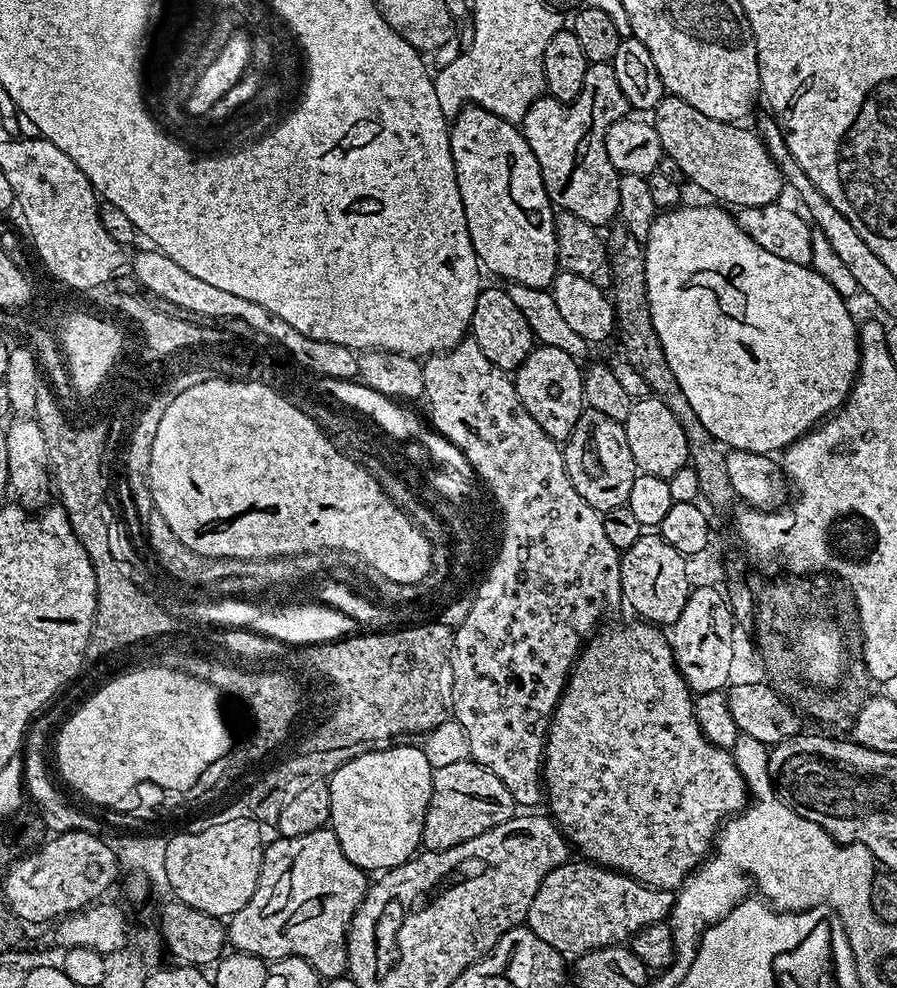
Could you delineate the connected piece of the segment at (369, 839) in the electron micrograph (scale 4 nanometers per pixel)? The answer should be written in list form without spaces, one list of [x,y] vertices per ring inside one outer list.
[[[396,742],[391,746],[376,746],[371,750],[364,750],[356,755],[360,754],[361,756],[356,756],[353,760],[352,757],[345,759],[344,765],[342,765],[328,780],[328,789],[330,790],[330,814],[332,815],[330,827],[332,833],[338,838],[338,846],[342,846],[342,854],[346,854],[346,858],[350,858],[350,862],[354,862],[354,866],[364,869],[365,873],[368,874],[380,874],[389,868],[396,868],[399,864],[406,863],[407,860],[417,855],[424,835],[426,810],[428,809],[430,798],[432,797],[432,774],[434,769],[430,762],[427,761],[423,747],[416,745],[415,748],[412,742]]]

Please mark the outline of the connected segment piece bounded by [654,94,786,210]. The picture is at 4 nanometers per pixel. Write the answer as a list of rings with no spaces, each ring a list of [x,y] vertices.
[[[671,94],[665,95],[660,105],[654,110],[654,123],[658,138],[664,147],[664,155],[673,159],[682,168],[682,174],[688,184],[697,184],[713,201],[739,210],[746,207],[760,207],[775,204],[781,199],[780,191],[785,191],[786,181],[778,170],[774,158],[766,150],[759,135],[748,128],[740,128],[739,123],[727,124],[718,118],[706,118],[702,110],[694,110],[690,102]]]

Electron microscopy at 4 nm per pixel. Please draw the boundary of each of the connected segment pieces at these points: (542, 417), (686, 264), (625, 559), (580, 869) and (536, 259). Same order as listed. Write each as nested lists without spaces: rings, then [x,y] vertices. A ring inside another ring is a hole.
[[[543,345],[533,347],[532,353],[526,358],[526,362],[522,362],[522,366],[517,368],[514,373],[514,383],[516,393],[522,402],[524,409],[530,414],[530,418],[534,418],[534,422],[538,422],[538,426],[542,426],[542,430],[546,430],[546,434],[554,441],[563,442],[574,430],[574,426],[578,422],[581,412],[585,411],[584,402],[584,378],[582,368],[578,360],[566,354],[564,350],[554,349],[552,345]]]
[[[696,204],[693,208],[677,206],[661,211],[654,220],[649,238],[644,244],[650,318],[654,318],[658,342],[662,342],[662,350],[666,350],[666,362],[670,362],[670,370],[674,370],[674,378],[678,378],[678,386],[682,386],[682,394],[686,394],[690,406],[694,406],[702,426],[706,426],[706,430],[710,430],[710,434],[714,434],[714,438],[718,438],[729,449],[776,454],[833,415],[848,399],[848,393],[852,391],[852,384],[856,381],[856,372],[860,368],[858,320],[852,317],[852,312],[848,309],[849,301],[840,296],[838,290],[834,290],[834,286],[826,282],[826,278],[815,275],[809,266],[796,265],[770,254],[743,232],[737,217],[727,207],[708,204]]]
[[[658,534],[640,536],[634,546],[623,549],[620,558],[620,595],[623,603],[628,603],[636,611],[635,615],[649,624],[676,624],[688,601],[688,564],[685,556]]]
[[[583,858],[577,861],[577,864],[569,862],[546,874],[538,886],[538,894],[534,894],[534,902],[530,902],[526,921],[531,932],[565,957],[575,958],[590,950],[624,944],[646,926],[665,923],[671,917],[676,904],[671,891],[652,888],[625,872],[604,868]]]
[[[469,106],[451,121],[448,137],[476,259],[505,282],[547,289],[558,271],[556,212],[523,131],[485,108]]]

